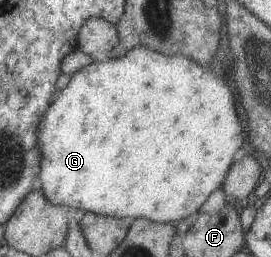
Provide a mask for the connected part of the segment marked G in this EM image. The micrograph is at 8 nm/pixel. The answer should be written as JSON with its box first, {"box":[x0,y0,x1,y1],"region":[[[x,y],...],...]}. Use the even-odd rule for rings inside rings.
{"box":[38,45,242,225],"region":[[[144,45],[132,47],[128,53],[116,58],[108,58],[103,63],[90,63],[73,74],[68,84],[54,96],[50,107],[46,110],[39,125],[38,147],[40,147],[40,189],[44,197],[52,205],[64,205],[71,209],[106,215],[109,217],[143,218],[157,223],[174,225],[180,219],[195,213],[208,197],[221,187],[229,165],[233,162],[232,155],[242,145],[242,127],[234,113],[232,93],[225,81],[218,77],[218,71],[212,67],[198,65],[196,61],[182,55],[164,55],[152,51]]]}

